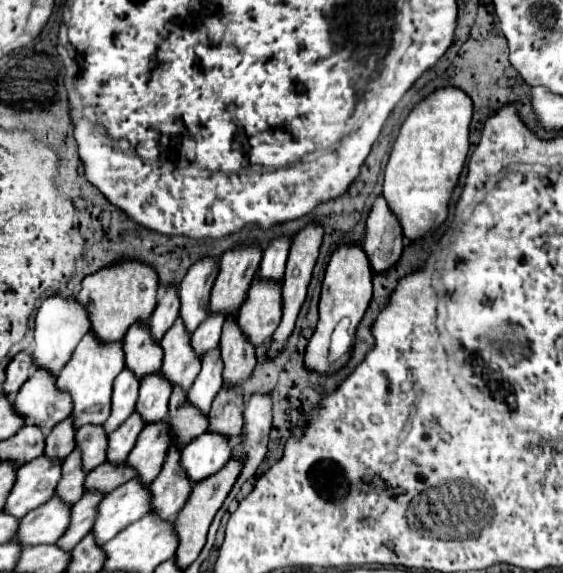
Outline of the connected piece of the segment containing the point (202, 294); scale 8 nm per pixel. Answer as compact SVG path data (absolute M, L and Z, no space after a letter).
M205 260L205 264L195 264L193 270L187 272L185 280L179 284L179 318L183 320L189 334L193 334L197 326L207 318L209 294L217 278L217 270L219 264L213 264L213 260Z

